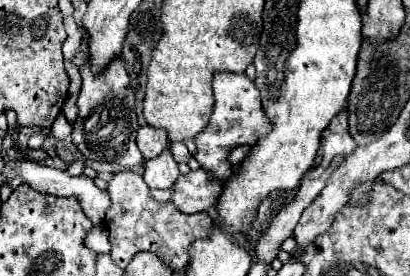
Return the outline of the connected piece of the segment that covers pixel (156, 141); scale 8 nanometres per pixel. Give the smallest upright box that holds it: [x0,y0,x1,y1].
[136,125,168,159]

